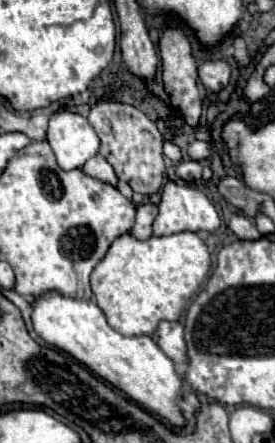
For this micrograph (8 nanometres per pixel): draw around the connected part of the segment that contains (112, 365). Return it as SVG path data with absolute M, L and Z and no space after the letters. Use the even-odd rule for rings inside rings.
M46 291L32 303L34 331L50 345L70 353L74 359L92 369L98 377L124 391L134 401L160 413L170 423L182 427L184 417L178 407L182 395L182 379L176 375L172 361L160 351L152 337L124 337L114 331L92 299L74 299L58 291Z

